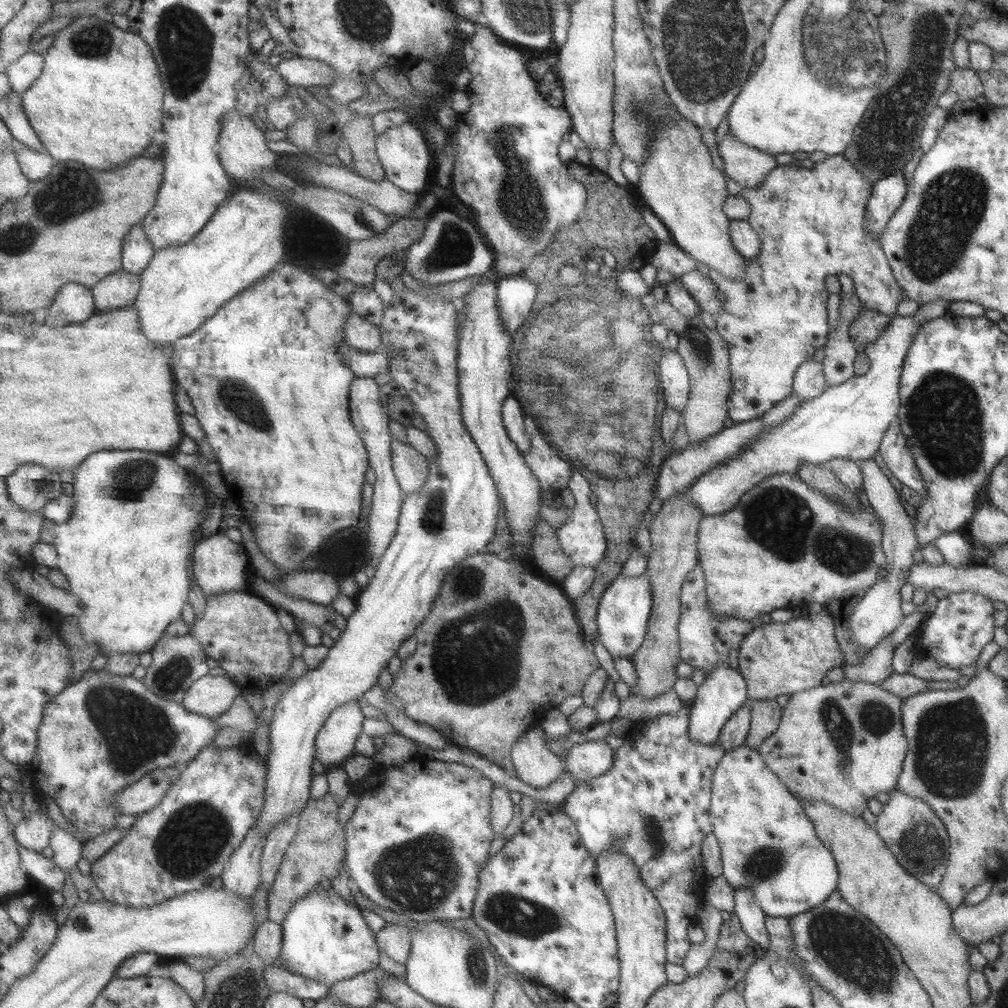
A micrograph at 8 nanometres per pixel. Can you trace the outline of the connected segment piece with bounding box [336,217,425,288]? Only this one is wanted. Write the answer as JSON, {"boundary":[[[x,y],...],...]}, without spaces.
{"boundary":[[[402,217],[396,222],[391,223],[391,227],[382,234],[369,238],[368,240],[352,240],[349,244],[348,254],[342,264],[336,266],[336,270],[346,280],[352,281],[357,286],[367,286],[373,288],[375,278],[375,268],[381,261],[386,261],[387,257],[401,252],[410,247],[413,242],[420,240],[425,233],[425,224],[420,219]]]}

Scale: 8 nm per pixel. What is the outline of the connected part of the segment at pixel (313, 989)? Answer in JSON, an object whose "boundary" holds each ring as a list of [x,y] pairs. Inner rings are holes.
{"boundary":[[[269,965],[264,971],[266,982],[273,992],[287,992],[302,1000],[317,1001],[329,993],[330,987],[323,982],[304,978],[281,966]]]}

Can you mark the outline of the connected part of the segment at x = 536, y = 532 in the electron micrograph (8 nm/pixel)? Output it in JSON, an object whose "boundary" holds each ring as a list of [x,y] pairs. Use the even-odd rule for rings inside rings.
{"boundary":[[[539,517],[537,525],[531,531],[533,532],[531,552],[538,563],[538,568],[542,568],[548,576],[556,578],[558,580],[556,583],[559,584],[560,580],[566,579],[575,567],[560,548],[557,529]]]}

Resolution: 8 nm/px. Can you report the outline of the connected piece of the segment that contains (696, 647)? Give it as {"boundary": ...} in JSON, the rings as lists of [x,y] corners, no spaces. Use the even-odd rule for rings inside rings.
{"boundary":[[[697,564],[682,584],[680,602],[679,643],[681,660],[710,674],[719,664],[739,670],[739,650],[743,640],[755,628],[752,622],[733,617],[720,617],[708,609],[706,580]]]}

